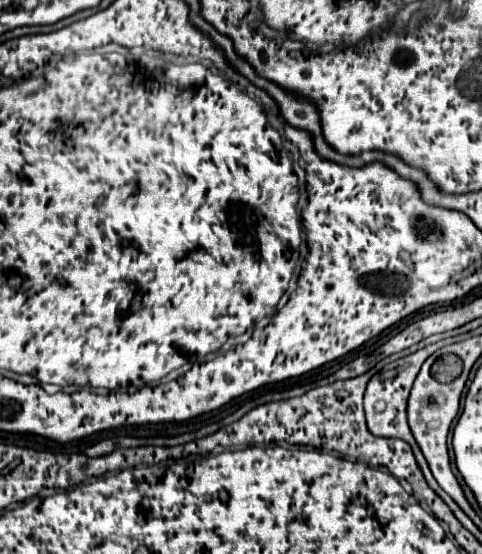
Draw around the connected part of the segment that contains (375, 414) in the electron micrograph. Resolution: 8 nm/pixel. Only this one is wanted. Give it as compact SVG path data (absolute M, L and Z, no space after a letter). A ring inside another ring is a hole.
M435 343L435 345L429 345L429 347L425 347L425 349L417 351L417 353L407 355L407 357L395 361L395 363L389 363L381 373L373 375L373 379L369 381L367 391L365 391L365 415L367 415L367 427L369 427L369 431L371 431L373 435L377 435L377 437L399 437L399 439L407 441L407 443L411 445L413 453L415 453L415 459L417 459L417 463L419 463L419 467L421 467L421 471L423 471L423 475L425 475L425 479L427 479L427 483L429 483L429 487L431 487L435 493L441 493L441 487L439 487L437 481L433 479L433 475L431 475L431 471L429 471L429 467L427 467L427 461L425 461L425 457L423 457L421 449L417 447L417 443L415 443L415 439L413 439L413 433L411 433L411 429L409 429L409 425L407 425L407 399L409 399L409 391L411 391L411 387L413 387L413 381L415 381L419 369L421 369L421 365L425 363L425 359L427 359L429 355L433 355L433 353L435 353L439 347L443 347L443 345L445 345L445 343ZM377 401L385 401L385 405L387 405L385 411L375 411L375 403L377 403Z

